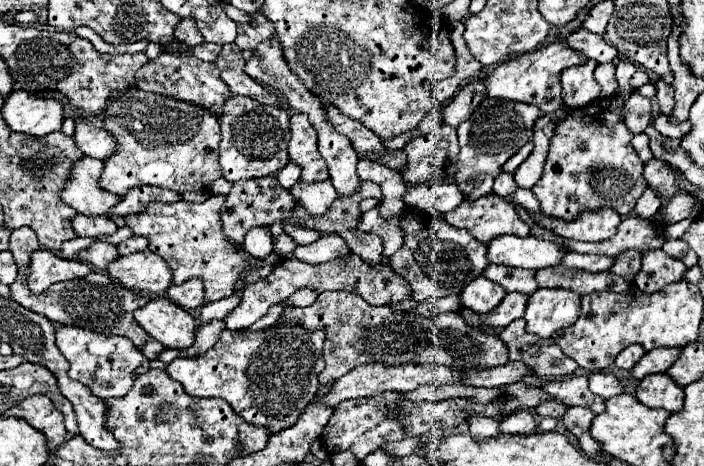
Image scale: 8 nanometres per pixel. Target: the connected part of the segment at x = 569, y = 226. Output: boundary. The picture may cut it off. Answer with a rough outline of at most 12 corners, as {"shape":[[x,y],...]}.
{"shape":[[608,210],[584,212],[580,220],[536,214],[540,226],[582,242],[608,240],[622,222]]}

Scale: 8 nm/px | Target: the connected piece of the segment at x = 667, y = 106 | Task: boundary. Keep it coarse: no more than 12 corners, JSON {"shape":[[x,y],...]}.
{"shape":[[662,80],[654,82],[660,112],[670,116],[674,94]]}

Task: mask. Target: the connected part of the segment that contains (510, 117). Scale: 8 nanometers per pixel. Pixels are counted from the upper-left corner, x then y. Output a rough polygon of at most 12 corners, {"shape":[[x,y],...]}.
{"shape":[[484,100],[458,126],[456,184],[484,196],[532,140],[532,104]]}

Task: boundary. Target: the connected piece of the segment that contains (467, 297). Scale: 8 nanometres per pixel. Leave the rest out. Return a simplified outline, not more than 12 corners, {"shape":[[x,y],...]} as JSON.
{"shape":[[484,276],[464,288],[460,302],[474,312],[500,304],[504,288]]}

